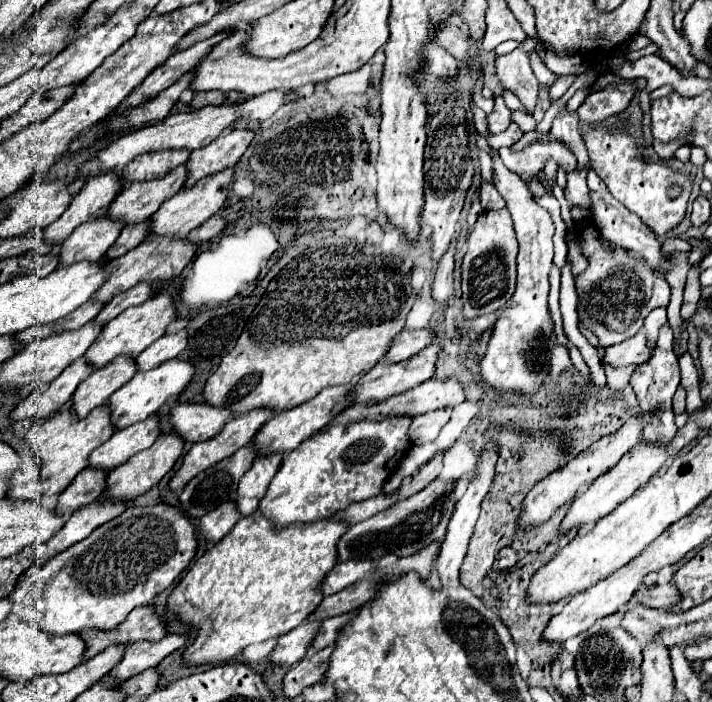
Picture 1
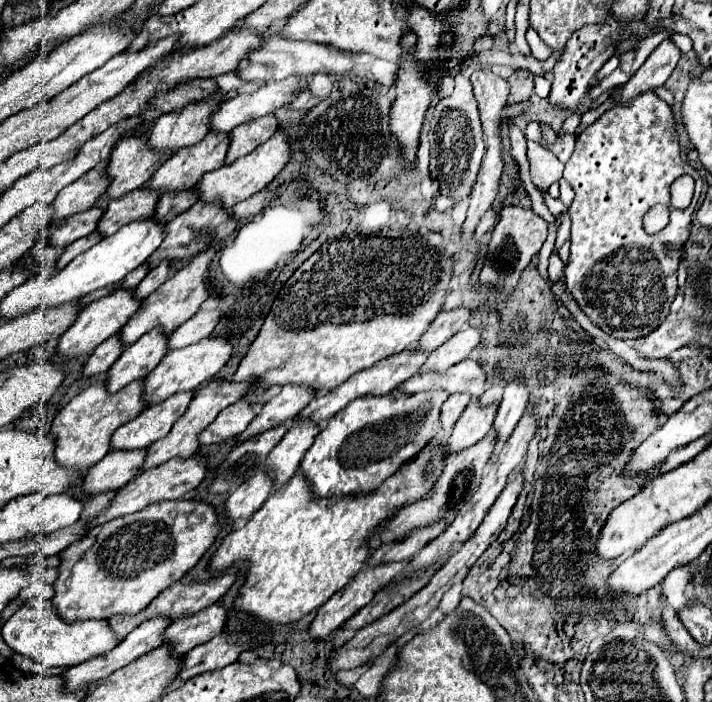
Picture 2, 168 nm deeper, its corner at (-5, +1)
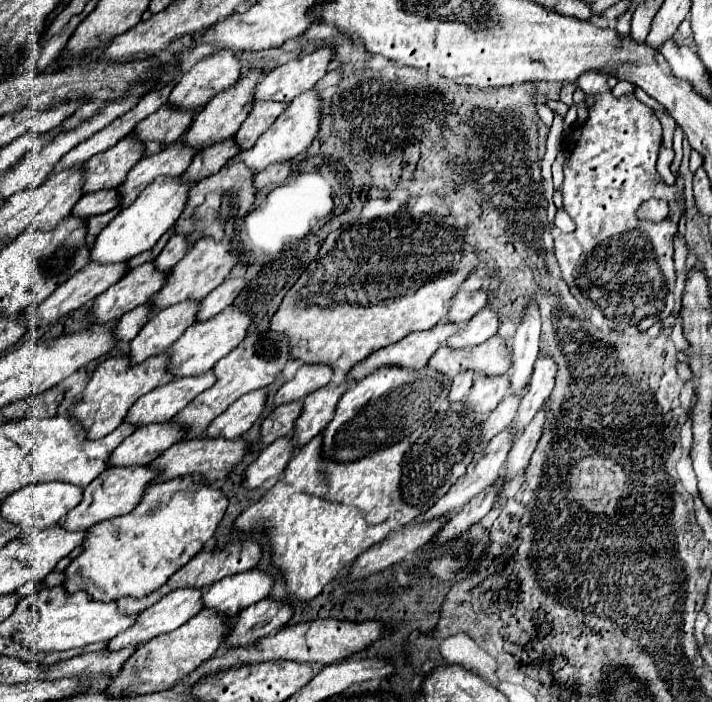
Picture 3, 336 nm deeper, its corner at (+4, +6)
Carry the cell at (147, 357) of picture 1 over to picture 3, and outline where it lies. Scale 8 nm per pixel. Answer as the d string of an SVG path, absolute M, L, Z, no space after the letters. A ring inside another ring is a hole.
M231 278L231 280L225 280L221 286L217 286L209 296L205 296L205 300L201 300L203 304L197 314L197 322L209 320L221 310L225 310L227 306L231 306L237 294L243 290L243 286L245 286L245 278Z

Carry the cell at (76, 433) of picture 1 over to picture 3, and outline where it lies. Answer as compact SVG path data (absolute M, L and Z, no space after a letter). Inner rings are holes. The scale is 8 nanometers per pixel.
M167 352L151 356L141 364L133 364L129 360L129 356L107 358L93 372L89 384L85 386L85 390L79 396L79 404L71 406L71 414L83 424L83 428L89 432L91 440L107 436L119 424L123 424L123 418L127 416L127 410L133 406L133 402L139 396L143 396L143 394L151 392L153 388L163 386L163 384L173 380L173 374L169 374L169 370L167 370L167 362L169 362Z

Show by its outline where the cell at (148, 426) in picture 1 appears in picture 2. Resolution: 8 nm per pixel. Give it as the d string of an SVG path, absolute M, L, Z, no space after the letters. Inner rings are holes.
M176 393L166 401L144 409L136 419L118 427L118 431L110 439L112 451L134 451L146 449L154 441L166 437L174 425L174 421L186 411L192 401L192 393Z

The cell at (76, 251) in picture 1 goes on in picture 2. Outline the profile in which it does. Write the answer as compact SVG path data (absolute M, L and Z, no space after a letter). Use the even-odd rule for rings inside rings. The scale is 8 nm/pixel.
M140 187L120 199L112 199L108 203L96 231L100 231L100 237L108 237L116 233L120 227L136 221L136 219L148 219L154 215L154 207L158 201L156 191L146 191L146 187Z

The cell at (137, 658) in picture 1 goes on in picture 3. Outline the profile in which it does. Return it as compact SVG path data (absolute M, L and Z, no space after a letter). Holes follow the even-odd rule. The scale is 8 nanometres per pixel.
M255 568L209 586L203 592L203 602L205 608L217 608L223 614L237 614L243 608L267 598L273 582L275 580L269 574Z

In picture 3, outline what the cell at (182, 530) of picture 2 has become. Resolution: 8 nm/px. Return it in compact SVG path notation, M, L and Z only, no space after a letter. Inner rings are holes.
M183 476L183 478L173 478L167 482L157 482L153 484L139 506L131 510L131 514L109 518L99 522L95 528L89 530L89 538L83 544L83 554L77 556L69 568L65 570L67 580L63 588L67 592L77 592L77 590L87 590L87 594L95 600L101 602L111 602L119 600L123 596L133 596L133 598L143 598L163 586L171 574L175 574L179 568L183 568L203 546L205 542L215 534L225 510L227 510L227 496L219 490L209 486L203 476Z

